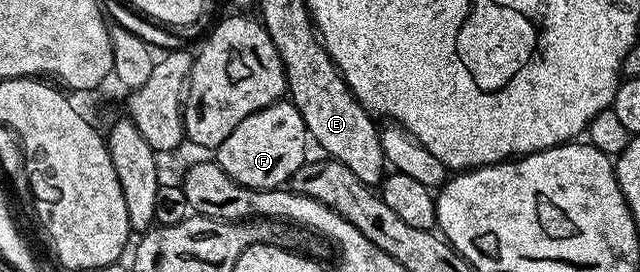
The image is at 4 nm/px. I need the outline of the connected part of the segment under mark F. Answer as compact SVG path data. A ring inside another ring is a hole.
M280 101L245 117L217 149L217 162L233 181L249 189L279 189L290 184L293 173L308 162L308 142L307 126L301 121L301 113L297 113L290 101Z

